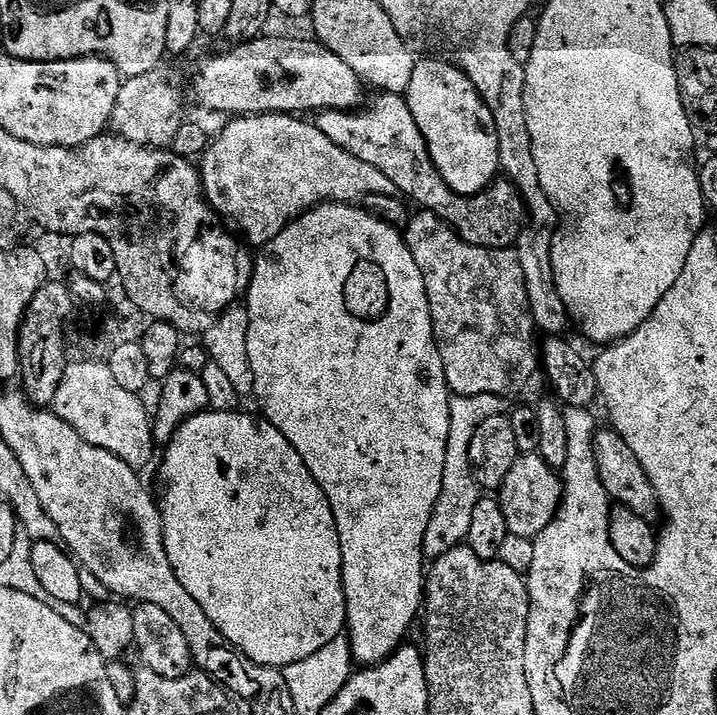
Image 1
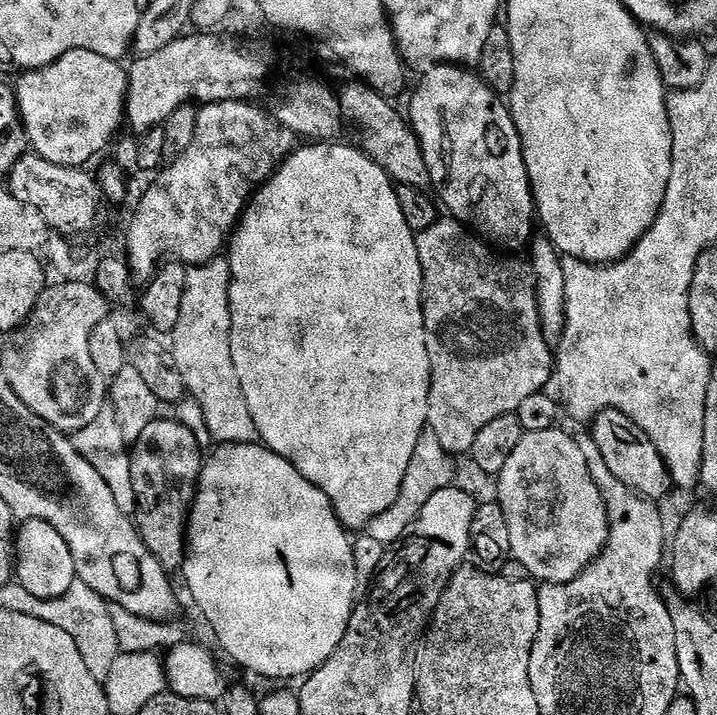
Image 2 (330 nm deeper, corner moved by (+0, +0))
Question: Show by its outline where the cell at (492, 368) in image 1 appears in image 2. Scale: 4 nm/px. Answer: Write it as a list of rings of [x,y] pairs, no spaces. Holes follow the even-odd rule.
[[[438,218],[430,230],[416,233],[416,245],[422,266],[422,310],[432,379],[426,428],[446,451],[468,454],[482,426],[494,418],[515,414],[530,394],[549,387],[554,376],[554,352],[542,334],[536,281],[527,263],[507,260],[507,255],[497,254],[481,237],[451,218]]]

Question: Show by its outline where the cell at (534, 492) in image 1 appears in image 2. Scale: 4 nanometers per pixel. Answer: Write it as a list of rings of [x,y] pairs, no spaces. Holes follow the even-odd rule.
[[[560,428],[525,432],[494,480],[494,500],[506,514],[510,530],[511,559],[522,562],[529,577],[541,585],[578,578],[600,555],[608,537],[608,515],[590,478],[590,466],[578,450],[575,435],[567,436]]]

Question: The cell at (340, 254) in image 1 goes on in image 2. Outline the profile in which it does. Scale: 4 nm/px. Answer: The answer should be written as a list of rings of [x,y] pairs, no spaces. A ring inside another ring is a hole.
[[[312,142],[307,146],[297,147],[296,151],[277,168],[275,174],[266,183],[260,185],[252,193],[248,207],[244,209],[244,214],[240,218],[240,223],[236,225],[230,243],[226,248],[226,259],[230,266],[230,286],[228,287],[228,297],[230,298],[230,358],[234,358],[234,374],[238,374],[238,386],[242,386],[242,394],[246,397],[246,406],[250,406],[250,418],[254,418],[254,426],[258,430],[260,440],[265,448],[270,449],[274,454],[286,458],[330,502],[336,511],[336,517],[340,523],[349,530],[367,529],[368,523],[382,514],[382,510],[390,510],[394,506],[394,498],[398,498],[398,490],[402,490],[402,478],[406,476],[406,466],[410,466],[410,457],[414,455],[414,446],[418,446],[418,438],[426,431],[428,422],[428,399],[430,398],[430,354],[426,350],[426,330],[424,329],[424,311],[422,310],[422,266],[418,262],[418,246],[416,245],[416,233],[406,226],[406,217],[402,215],[402,206],[398,206],[398,194],[396,184],[388,177],[386,170],[378,166],[359,147],[344,144],[345,142]]]

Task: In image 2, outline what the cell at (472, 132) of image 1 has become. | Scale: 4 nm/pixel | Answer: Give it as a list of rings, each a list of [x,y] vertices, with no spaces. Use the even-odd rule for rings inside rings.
[[[439,64],[419,77],[420,85],[413,87],[412,101],[408,104],[407,119],[420,139],[424,158],[429,162],[444,159],[444,189],[439,199],[448,207],[447,215],[459,220],[465,228],[500,250],[520,248],[534,235],[536,206],[524,161],[524,151],[512,109],[475,71],[454,64]]]

